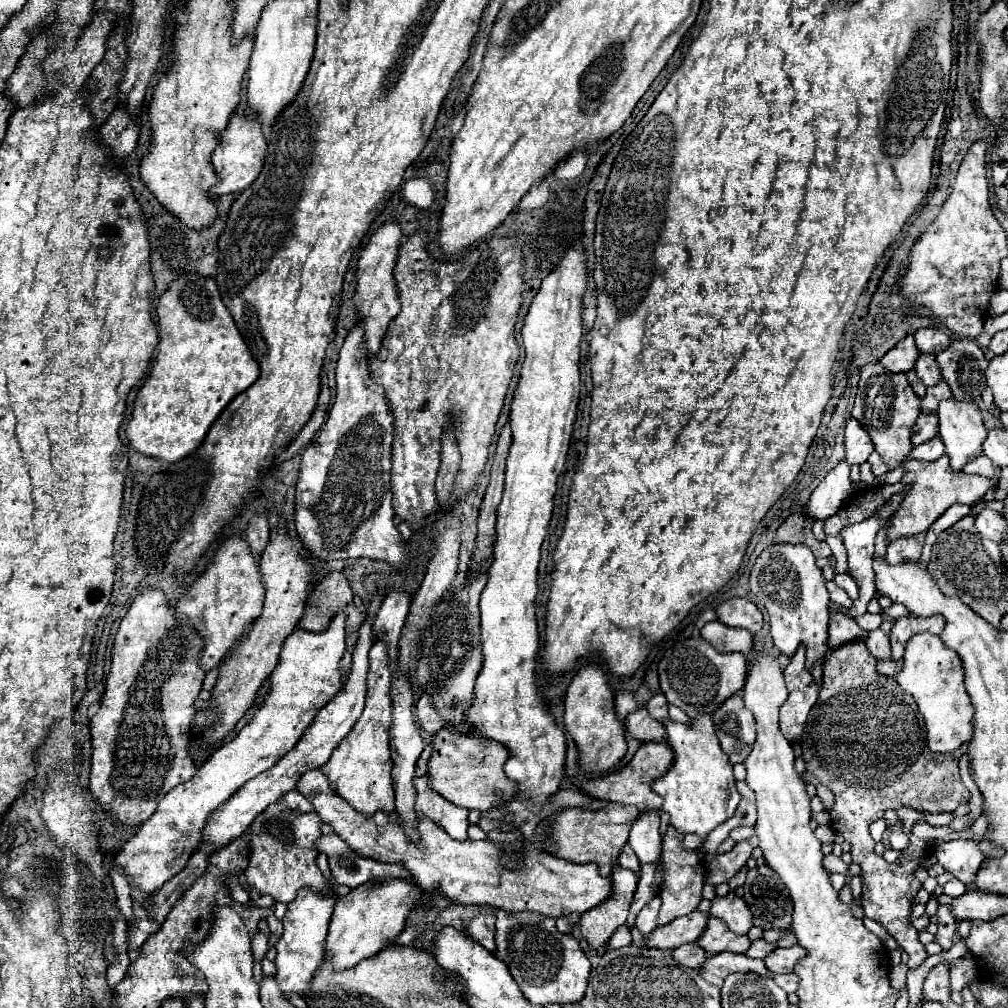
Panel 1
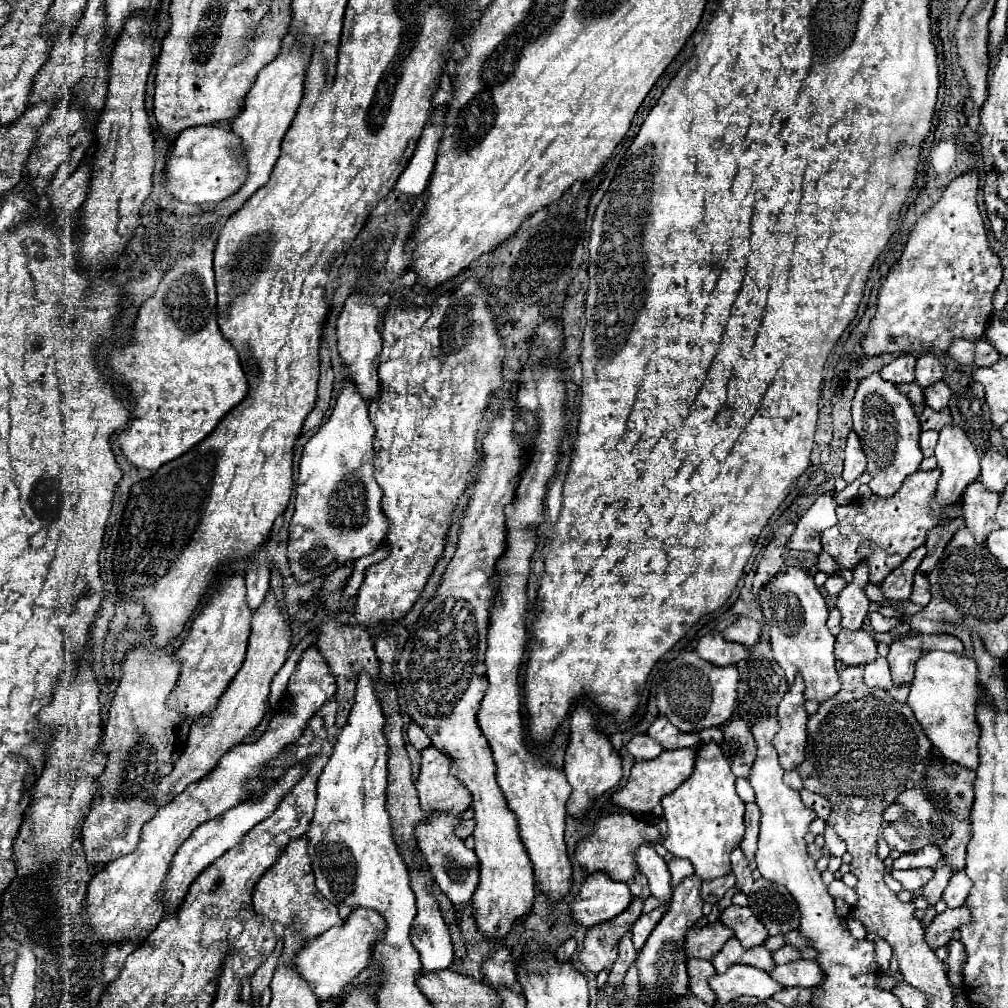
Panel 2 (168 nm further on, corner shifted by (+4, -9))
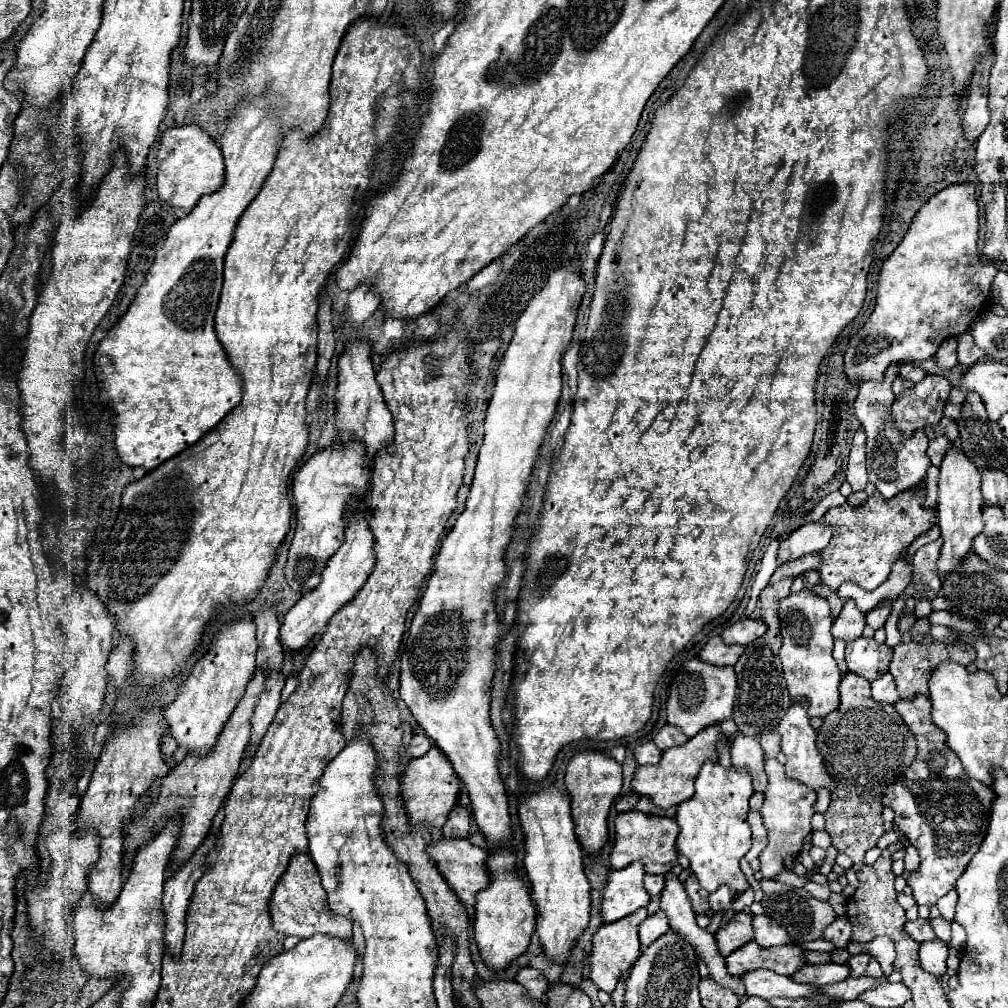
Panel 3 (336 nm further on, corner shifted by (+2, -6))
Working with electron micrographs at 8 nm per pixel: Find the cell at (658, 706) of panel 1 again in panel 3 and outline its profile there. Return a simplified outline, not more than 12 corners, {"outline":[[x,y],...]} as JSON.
{"outline":[[665,725],[653,743],[667,751],[683,745],[687,737],[673,725]]}

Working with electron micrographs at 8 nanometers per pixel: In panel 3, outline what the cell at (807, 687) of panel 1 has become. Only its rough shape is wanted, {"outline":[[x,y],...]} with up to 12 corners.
{"outline":[[805,703],[777,727],[785,773],[817,789],[835,789],[815,745]]}

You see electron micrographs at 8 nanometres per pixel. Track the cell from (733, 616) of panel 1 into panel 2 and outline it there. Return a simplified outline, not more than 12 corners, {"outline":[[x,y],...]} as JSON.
{"outline":[[739,616],[723,630],[723,638],[745,646],[759,642],[757,620]]}

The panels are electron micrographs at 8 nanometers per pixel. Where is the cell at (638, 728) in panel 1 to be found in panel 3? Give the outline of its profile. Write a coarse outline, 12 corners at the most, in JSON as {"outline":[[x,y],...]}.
{"outline":[[649,741],[635,749],[639,765],[657,765],[661,751]]}

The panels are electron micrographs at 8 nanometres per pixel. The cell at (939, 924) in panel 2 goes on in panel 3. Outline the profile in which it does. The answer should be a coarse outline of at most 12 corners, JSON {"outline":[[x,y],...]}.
{"outline":[[929,919],[905,923],[905,933],[917,941],[935,937]]}

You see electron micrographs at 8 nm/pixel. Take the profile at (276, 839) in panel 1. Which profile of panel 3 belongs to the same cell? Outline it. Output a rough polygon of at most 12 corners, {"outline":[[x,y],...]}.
{"outline":[[291,857],[273,891],[273,927],[299,939],[351,941],[353,923],[329,911],[319,871]]}

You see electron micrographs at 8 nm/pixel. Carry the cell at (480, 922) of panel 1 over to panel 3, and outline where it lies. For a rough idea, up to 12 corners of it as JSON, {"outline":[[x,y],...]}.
{"outline":[[523,967],[517,983],[541,1003],[551,983],[541,971]]}

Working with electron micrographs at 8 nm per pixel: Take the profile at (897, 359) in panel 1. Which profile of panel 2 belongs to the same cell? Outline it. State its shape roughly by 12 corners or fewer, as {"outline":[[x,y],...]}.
{"outline":[[901,354],[881,368],[881,378],[915,380],[915,356]]}

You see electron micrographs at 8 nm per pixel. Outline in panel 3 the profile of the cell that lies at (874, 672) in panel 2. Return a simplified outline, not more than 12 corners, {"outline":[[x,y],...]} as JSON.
{"outline":[[891,673],[871,683],[873,699],[883,705],[901,701]]}

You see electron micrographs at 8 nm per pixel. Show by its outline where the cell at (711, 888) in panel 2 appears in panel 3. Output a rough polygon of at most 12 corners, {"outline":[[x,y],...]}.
{"outline":[[721,885],[709,895],[709,905],[715,913],[727,911],[733,893]]}

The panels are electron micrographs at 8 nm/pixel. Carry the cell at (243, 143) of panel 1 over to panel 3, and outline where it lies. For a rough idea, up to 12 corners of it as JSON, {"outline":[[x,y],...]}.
{"outline":[[197,125],[165,129],[157,195],[191,211],[223,185],[223,155]]}

